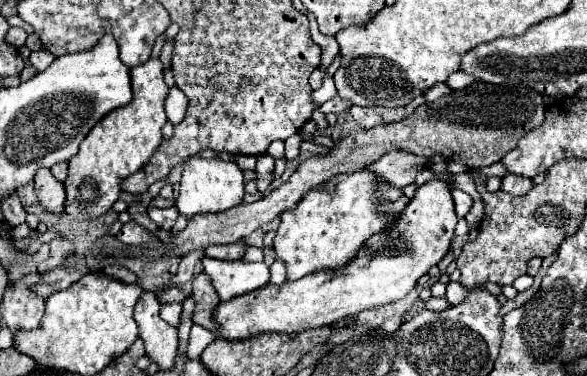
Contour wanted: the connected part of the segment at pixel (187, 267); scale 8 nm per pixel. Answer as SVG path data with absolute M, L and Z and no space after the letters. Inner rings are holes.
M194 249L190 253L186 253L180 261L178 273L174 275L174 285L184 285L186 281L192 281L194 277L194 265L204 257L204 249Z

